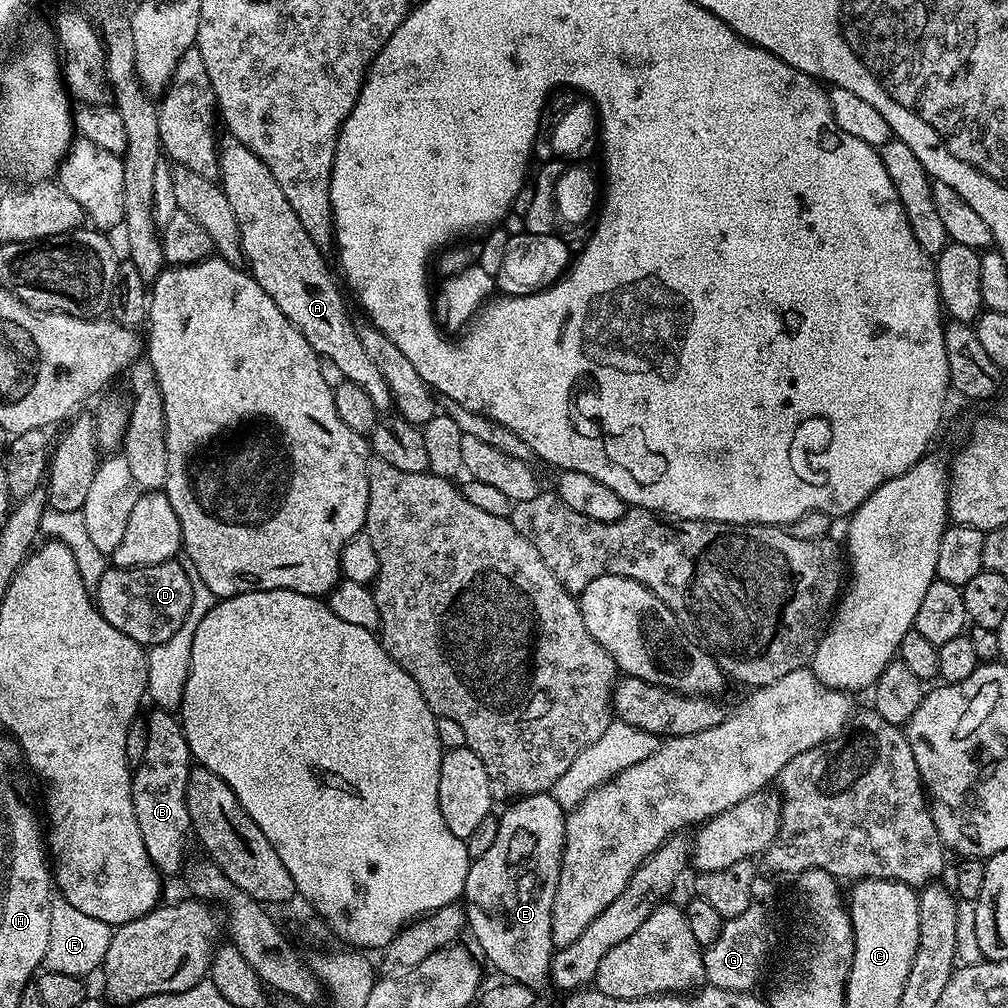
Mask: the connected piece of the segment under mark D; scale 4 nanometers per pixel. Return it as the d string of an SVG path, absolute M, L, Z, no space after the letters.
M170 559L158 565L138 565L133 568L127 566L109 566L105 572L99 573L100 581L94 587L94 603L96 609L114 626L114 630L122 630L126 638L134 638L134 642L151 646L158 642L166 642L170 634L174 634L186 622L190 614L192 601L192 587L190 578L186 574L183 563L179 559Z

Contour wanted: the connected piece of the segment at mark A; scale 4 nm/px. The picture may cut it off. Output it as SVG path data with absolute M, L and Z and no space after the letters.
M231 147L220 148L218 183L224 189L226 198L230 198L234 218L238 218L240 245L244 251L247 271L252 273L258 286L262 286L262 290L266 290L266 294L274 298L278 310L282 310L282 314L290 318L292 325L303 334L306 342L310 342L317 356L332 359L342 370L345 380L354 382L354 386L362 386L362 390L366 390L367 396L372 399L377 410L384 410L384 407L392 404L392 391L386 386L386 378L382 378L382 370L374 366L370 354L366 354L366 350L362 350L362 342L358 342L353 317L348 317L348 312L344 309L345 293L338 280L336 285L336 280L332 277L327 262L324 261L325 253L313 242L310 234L306 234L302 222L298 222L298 214L294 214L294 206L286 202L286 194L282 194L282 186L274 182L274 174L270 174L270 166L266 166L266 162L262 162L262 158L258 158L258 154L254 154L248 148Z

